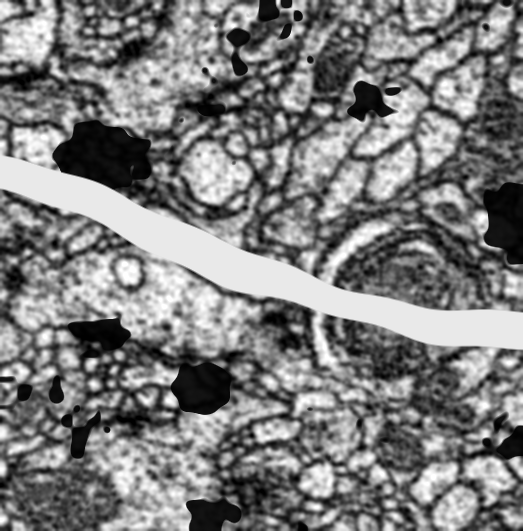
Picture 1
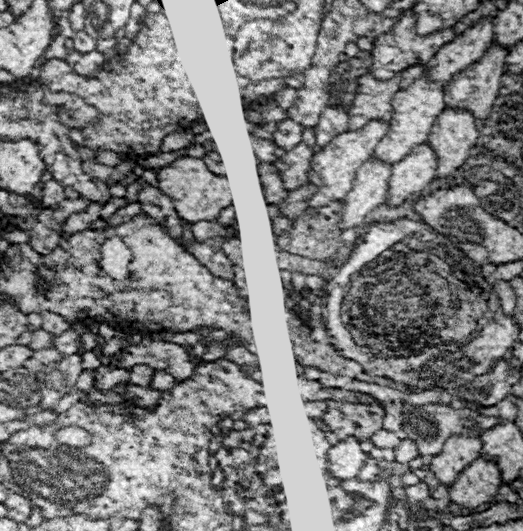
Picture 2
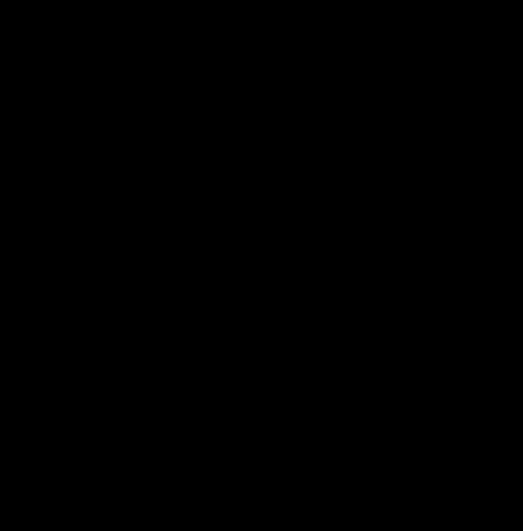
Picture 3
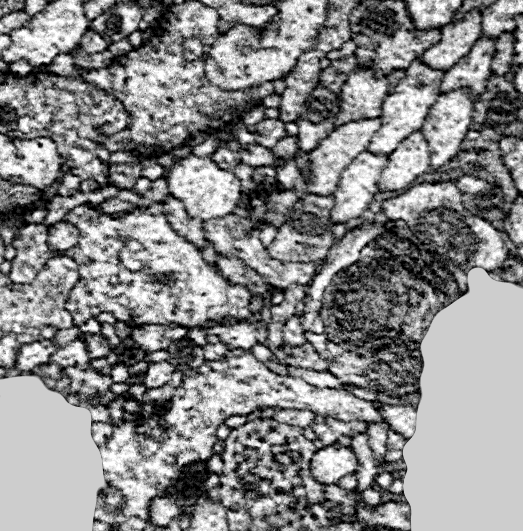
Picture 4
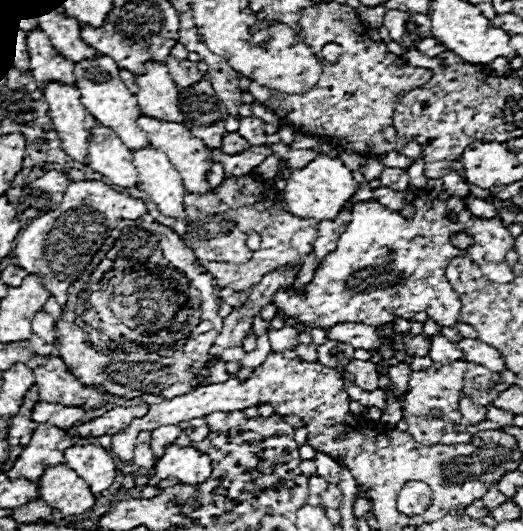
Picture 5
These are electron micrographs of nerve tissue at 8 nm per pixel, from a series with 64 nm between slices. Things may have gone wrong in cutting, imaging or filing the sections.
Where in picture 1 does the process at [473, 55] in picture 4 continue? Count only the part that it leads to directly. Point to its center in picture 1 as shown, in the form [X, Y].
[461, 89]

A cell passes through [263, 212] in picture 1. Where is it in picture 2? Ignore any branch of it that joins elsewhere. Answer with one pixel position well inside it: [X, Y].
[295, 206]

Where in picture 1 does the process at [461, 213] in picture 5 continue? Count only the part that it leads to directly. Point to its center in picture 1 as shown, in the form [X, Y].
[174, 313]

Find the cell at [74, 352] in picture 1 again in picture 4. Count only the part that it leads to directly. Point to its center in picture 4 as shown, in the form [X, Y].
[98, 347]

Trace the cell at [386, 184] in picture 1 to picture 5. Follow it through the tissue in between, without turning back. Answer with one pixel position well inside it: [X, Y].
[106, 155]

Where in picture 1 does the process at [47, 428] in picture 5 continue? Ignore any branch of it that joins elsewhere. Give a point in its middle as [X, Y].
[490, 474]

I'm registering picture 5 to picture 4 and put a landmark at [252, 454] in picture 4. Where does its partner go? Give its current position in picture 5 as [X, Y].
[270, 454]

